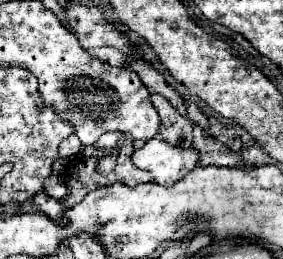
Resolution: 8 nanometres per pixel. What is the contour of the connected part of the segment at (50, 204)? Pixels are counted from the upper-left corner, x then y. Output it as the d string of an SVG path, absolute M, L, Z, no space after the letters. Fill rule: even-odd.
M40 192L40 194L36 194L36 198L34 198L34 206L38 208L38 212L42 212L42 214L46 214L46 216L50 216L50 218L54 218L54 220L60 220L62 216L62 202L60 200L56 200L56 198L50 198L48 194L44 194L44 192Z

